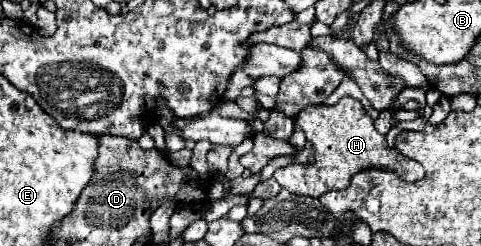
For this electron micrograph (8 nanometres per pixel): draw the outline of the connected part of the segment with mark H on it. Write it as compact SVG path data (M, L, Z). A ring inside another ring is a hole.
M342 97L340 103L332 107L326 107L326 105L310 107L296 117L296 125L306 133L306 139L314 143L316 161L310 167L286 165L274 173L274 179L294 195L318 199L328 191L346 189L350 185L350 179L356 173L366 171L370 167L392 171L408 183L420 181L426 175L424 167L418 161L408 159L396 149L388 147L386 137L376 131L372 117L364 113L362 103L352 97Z

